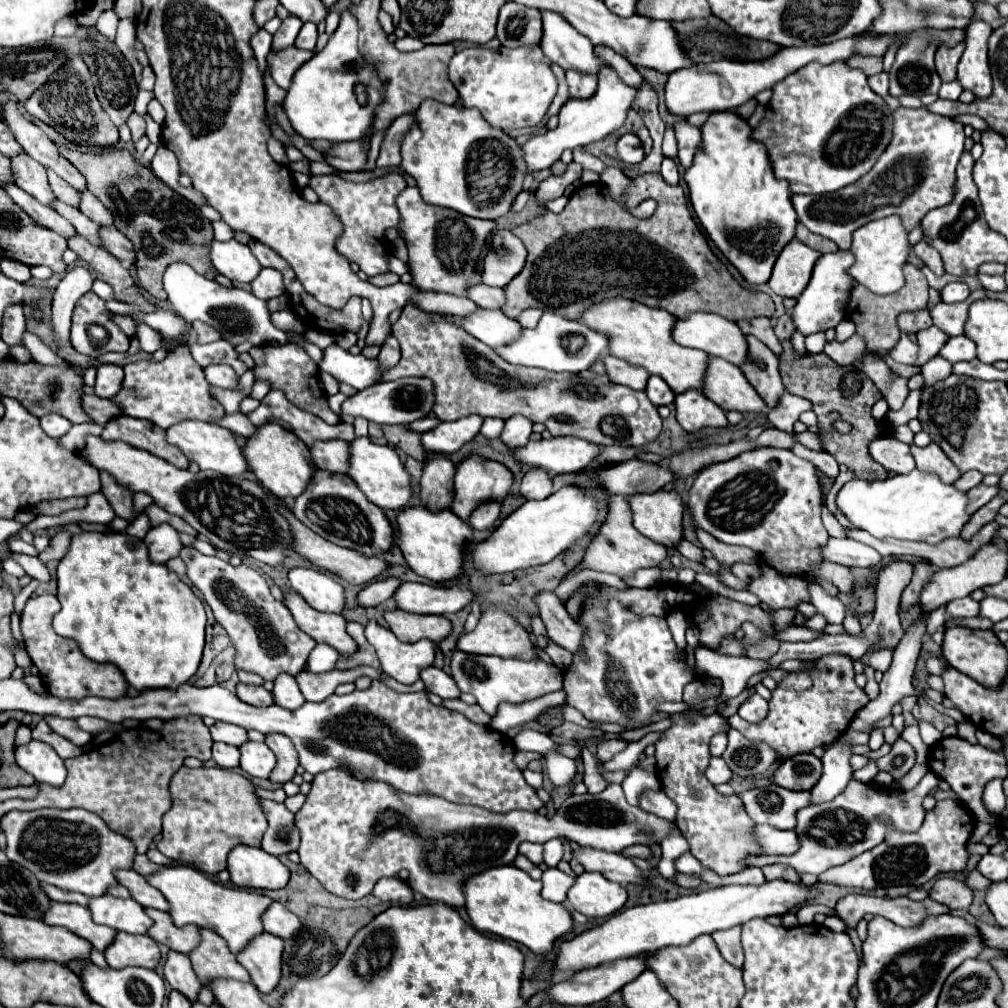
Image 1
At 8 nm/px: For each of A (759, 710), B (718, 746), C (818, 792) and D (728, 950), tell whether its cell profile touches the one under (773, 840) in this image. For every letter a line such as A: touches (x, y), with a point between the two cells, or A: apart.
A: apart
B: apart
C: apart
D: apart

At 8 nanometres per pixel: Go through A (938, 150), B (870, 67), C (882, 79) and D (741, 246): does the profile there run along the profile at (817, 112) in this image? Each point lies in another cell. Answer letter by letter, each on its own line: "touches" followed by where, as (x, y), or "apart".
A: touches (863, 175)
B: touches (856, 67)
C: touches (873, 88)
D: touches (771, 161)

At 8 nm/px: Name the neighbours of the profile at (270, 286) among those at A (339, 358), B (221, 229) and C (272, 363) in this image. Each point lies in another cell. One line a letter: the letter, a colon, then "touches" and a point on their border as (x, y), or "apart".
A: apart
B: apart
C: apart

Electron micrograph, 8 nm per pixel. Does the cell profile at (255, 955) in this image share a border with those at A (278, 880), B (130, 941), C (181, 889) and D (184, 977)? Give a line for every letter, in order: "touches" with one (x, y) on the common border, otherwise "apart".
A: apart
B: apart
C: touches (249, 943)
D: apart

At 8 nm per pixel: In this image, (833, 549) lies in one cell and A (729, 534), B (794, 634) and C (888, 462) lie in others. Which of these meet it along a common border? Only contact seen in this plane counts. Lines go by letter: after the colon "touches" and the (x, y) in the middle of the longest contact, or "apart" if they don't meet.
A: touches (820, 546)
B: apart
C: apart

